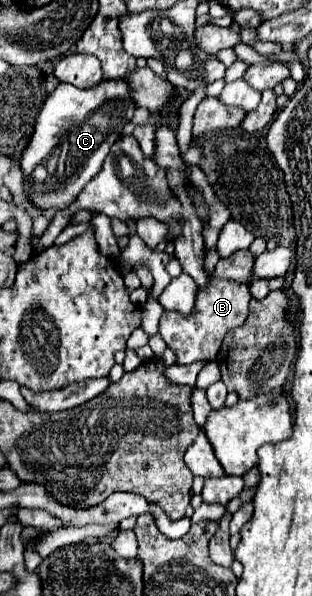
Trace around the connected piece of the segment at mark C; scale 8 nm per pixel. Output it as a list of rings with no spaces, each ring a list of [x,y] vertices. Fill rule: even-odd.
[[[123,79],[101,81],[91,89],[59,83],[37,115],[33,135],[21,153],[23,175],[29,177],[37,165],[51,169],[51,179],[59,181],[55,211],[61,211],[63,207],[67,209],[83,191],[83,187],[95,177],[95,173],[99,173],[111,145],[117,141],[123,127],[131,121],[133,111],[135,103],[131,101],[127,83]],[[37,143],[43,143],[43,147],[37,149]]]

